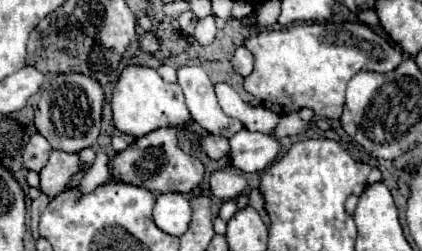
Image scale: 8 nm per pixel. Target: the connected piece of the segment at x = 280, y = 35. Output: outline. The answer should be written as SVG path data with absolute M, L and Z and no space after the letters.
M324 22L324 24L292 24L284 30L264 30L258 36L250 36L244 46L254 54L254 72L244 80L244 90L250 92L260 106L278 110L282 114L310 108L318 116L338 120L344 108L344 90L348 78L360 70L390 72L402 62L400 48L388 44L380 34L360 22Z

